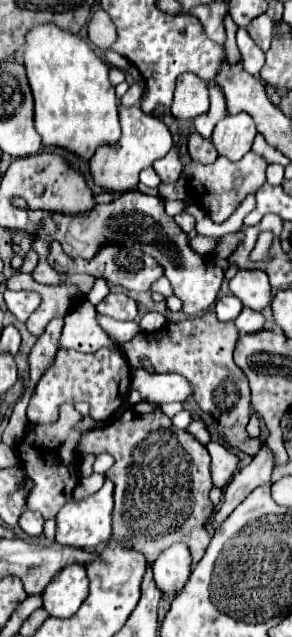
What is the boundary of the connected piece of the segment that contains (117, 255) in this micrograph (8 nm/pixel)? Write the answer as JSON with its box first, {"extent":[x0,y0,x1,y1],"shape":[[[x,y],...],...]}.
{"extent":[48,242,164,292],"shape":[[[50,242],[48,248],[48,262],[52,264],[54,270],[58,270],[60,274],[90,274],[94,278],[104,278],[110,284],[118,284],[126,290],[134,290],[134,292],[146,292],[150,290],[150,286],[164,276],[164,268],[148,254],[140,252],[140,250],[132,250],[132,248],[118,248],[118,246],[106,246],[104,250],[100,250],[100,254],[96,254],[96,258],[82,260],[82,258],[68,258],[62,252],[60,242]]]}

